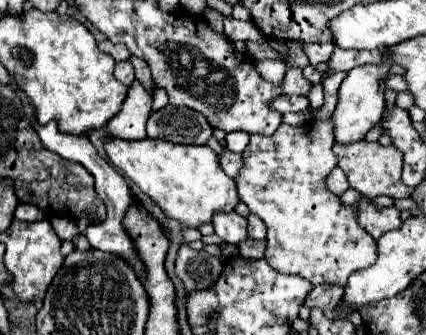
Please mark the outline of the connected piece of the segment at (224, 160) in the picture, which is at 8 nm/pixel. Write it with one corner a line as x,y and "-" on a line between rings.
226,150
222,156
220,156
220,164
222,164
222,168
224,168
224,172
228,174
228,176
238,176
238,172
240,172
240,168
242,168
242,154
234,154
234,152
230,152
230,150

